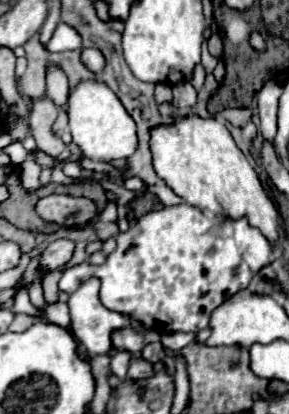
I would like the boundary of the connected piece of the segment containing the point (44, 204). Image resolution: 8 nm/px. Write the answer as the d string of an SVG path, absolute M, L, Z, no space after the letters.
M52 194L38 202L38 214L58 226L86 226L96 218L96 204L88 198Z

